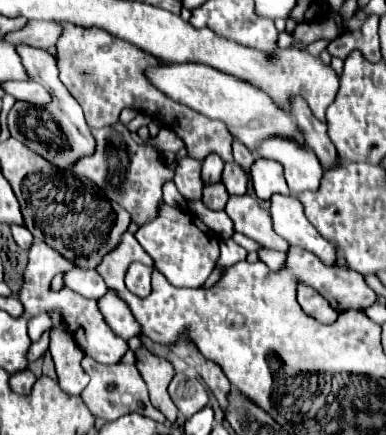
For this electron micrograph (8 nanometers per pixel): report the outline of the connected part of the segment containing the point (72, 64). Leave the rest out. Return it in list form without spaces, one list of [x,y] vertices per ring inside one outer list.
[[[63,24],[63,28],[65,32],[57,40],[61,80],[73,94],[73,98],[81,104],[85,120],[91,128],[111,126],[119,120],[123,108],[133,108],[159,120],[163,128],[173,130],[185,142],[185,150],[191,158],[203,160],[209,152],[217,152],[225,162],[233,160],[233,138],[227,126],[223,126],[223,122],[203,118],[203,114],[183,104],[177,104],[171,98],[165,98],[165,94],[147,80],[145,70],[149,66],[161,66],[159,58],[135,48],[135,44],[125,42],[101,28],[83,28],[75,24]]]

